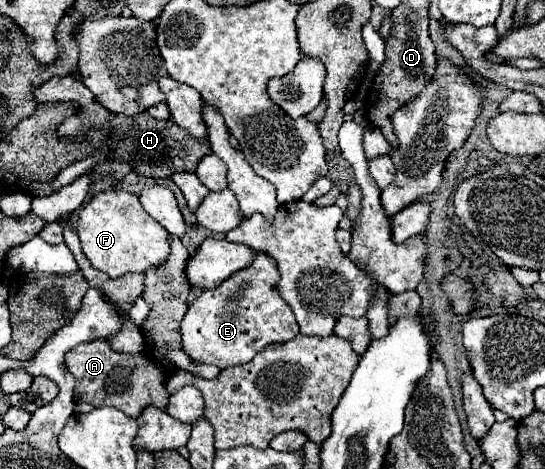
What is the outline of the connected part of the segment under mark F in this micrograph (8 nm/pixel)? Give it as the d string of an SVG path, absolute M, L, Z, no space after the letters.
M124 190L98 192L92 202L80 210L78 236L82 252L90 264L110 278L118 278L128 272L144 274L152 266L160 266L160 262L170 254L170 234L144 212L138 196Z

